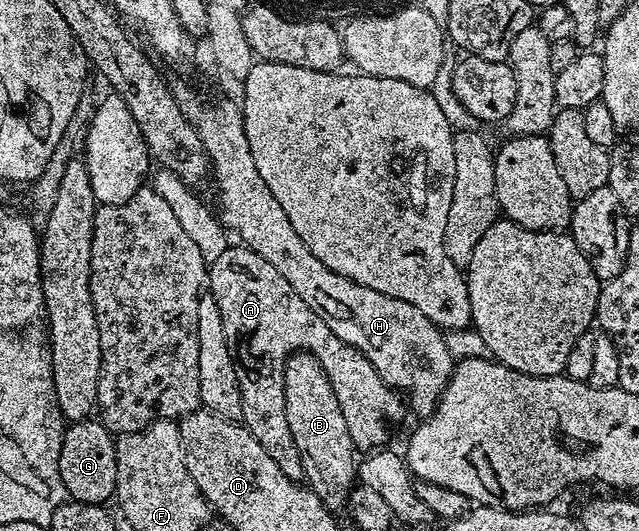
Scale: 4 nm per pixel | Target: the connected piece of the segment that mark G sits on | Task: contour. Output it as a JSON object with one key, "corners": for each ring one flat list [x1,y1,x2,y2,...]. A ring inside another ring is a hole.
{"corners":[[99,420,73,422,64,431,62,452,58,456,58,472,65,495,73,502,95,506,107,503,115,495,118,464,116,438]]}

